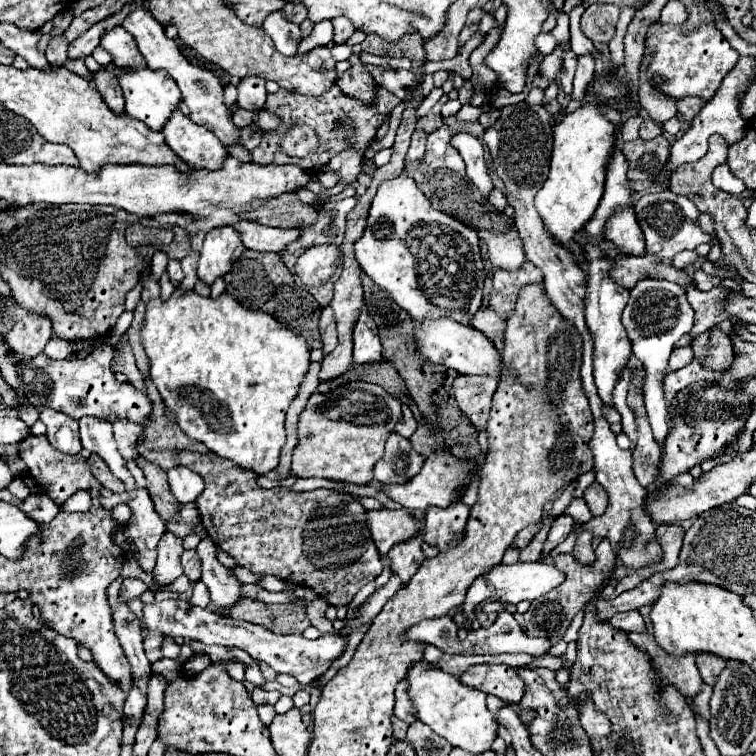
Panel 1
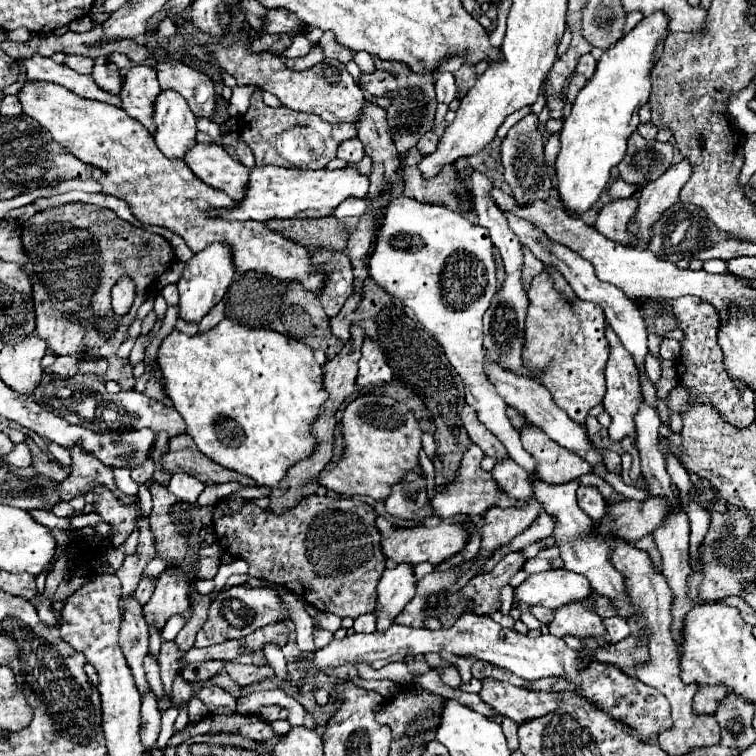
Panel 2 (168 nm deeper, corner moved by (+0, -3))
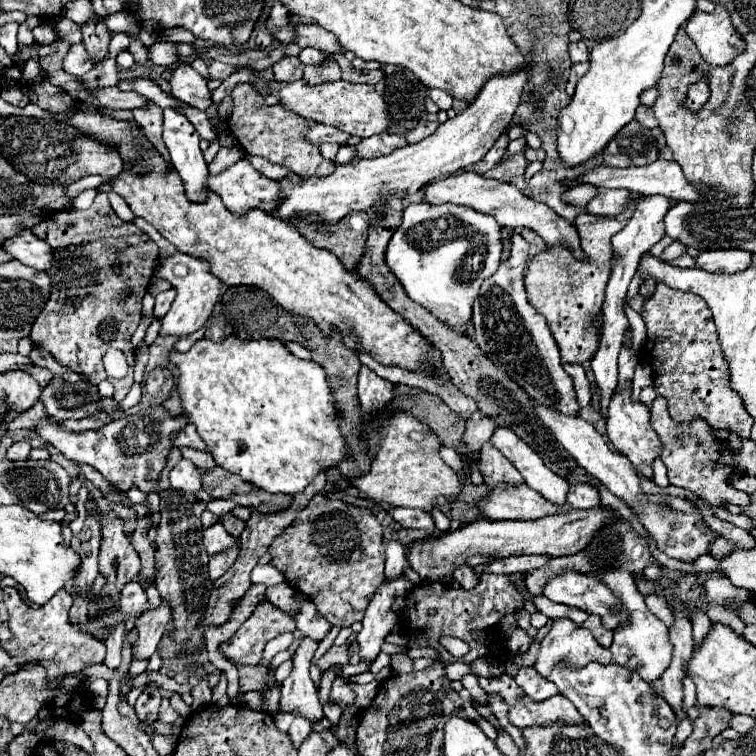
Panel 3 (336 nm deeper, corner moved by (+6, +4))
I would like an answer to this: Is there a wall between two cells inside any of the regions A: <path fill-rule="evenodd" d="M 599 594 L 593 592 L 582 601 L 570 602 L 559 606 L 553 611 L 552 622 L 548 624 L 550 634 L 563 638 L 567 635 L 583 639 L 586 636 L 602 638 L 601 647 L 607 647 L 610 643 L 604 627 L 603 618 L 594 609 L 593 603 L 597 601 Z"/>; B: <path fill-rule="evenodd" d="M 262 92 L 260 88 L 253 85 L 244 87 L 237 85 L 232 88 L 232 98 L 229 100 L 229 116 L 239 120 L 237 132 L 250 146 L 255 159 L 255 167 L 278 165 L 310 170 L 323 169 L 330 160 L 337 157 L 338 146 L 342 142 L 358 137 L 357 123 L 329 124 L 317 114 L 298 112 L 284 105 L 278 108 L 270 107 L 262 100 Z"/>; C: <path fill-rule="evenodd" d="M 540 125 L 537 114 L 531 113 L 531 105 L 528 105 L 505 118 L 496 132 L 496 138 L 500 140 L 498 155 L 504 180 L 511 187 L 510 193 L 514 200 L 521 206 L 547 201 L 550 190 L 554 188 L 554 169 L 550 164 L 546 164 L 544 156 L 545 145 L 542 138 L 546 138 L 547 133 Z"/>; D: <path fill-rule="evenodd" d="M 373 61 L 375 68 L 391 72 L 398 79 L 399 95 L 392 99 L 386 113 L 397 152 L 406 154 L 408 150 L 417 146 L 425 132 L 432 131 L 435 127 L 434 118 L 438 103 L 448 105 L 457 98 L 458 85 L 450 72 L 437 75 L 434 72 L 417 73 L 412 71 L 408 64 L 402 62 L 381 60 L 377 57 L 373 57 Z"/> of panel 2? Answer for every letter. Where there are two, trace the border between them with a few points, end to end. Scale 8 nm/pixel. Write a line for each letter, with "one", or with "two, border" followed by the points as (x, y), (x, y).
A: one
B: two, border (260, 90), (257, 89), (251, 95), (247, 110), (239, 119)
C: two, border (530, 113), (522, 117), (499, 139)
D: two, border (436, 75), (434, 77), (434, 93), (439, 102)

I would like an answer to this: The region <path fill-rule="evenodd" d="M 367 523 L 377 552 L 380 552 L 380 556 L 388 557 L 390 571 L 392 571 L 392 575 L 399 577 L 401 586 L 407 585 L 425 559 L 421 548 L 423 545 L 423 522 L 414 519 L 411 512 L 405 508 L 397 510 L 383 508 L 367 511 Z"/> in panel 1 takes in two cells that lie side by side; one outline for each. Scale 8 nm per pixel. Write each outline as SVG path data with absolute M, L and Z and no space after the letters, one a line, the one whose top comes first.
M405 508L367 511L367 523L380 556L388 554L394 545L422 535L424 529L423 522L414 519Z
M418 534L406 542L394 545L385 555L390 562L389 567L392 575L399 577L401 586L407 585L422 565L425 559L422 554L422 545L422 535Z

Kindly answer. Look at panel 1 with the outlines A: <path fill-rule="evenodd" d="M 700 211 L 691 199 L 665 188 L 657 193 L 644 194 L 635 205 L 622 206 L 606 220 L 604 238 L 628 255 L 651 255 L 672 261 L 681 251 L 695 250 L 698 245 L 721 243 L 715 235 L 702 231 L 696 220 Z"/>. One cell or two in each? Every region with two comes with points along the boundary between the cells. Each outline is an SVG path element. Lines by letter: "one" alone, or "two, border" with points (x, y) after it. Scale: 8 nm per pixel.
A: two, border (633, 205), (635, 217), (644, 236), (645, 253)

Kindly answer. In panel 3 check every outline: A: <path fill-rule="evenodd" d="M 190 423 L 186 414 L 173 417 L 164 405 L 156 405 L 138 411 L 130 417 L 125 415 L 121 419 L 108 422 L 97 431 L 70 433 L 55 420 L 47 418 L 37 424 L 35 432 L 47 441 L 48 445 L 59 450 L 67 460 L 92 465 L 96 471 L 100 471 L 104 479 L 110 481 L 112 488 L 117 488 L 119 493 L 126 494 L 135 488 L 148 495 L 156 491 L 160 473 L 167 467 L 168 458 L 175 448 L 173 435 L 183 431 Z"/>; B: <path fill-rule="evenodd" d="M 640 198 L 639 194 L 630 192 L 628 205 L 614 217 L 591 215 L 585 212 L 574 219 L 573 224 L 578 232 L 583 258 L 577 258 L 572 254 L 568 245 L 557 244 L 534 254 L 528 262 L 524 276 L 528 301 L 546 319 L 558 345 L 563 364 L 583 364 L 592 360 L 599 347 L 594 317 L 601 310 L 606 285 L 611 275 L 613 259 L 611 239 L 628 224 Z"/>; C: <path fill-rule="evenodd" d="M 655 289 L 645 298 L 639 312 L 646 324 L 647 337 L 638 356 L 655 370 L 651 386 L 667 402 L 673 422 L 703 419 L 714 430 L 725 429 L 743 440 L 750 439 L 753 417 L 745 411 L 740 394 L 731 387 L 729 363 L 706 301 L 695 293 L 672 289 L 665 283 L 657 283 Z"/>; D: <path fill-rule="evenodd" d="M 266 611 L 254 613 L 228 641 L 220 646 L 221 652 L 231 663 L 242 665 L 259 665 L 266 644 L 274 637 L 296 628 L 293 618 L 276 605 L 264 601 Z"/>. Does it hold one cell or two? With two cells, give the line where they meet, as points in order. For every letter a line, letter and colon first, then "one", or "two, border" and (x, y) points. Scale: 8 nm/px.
A: one
B: one
C: one
D: one

